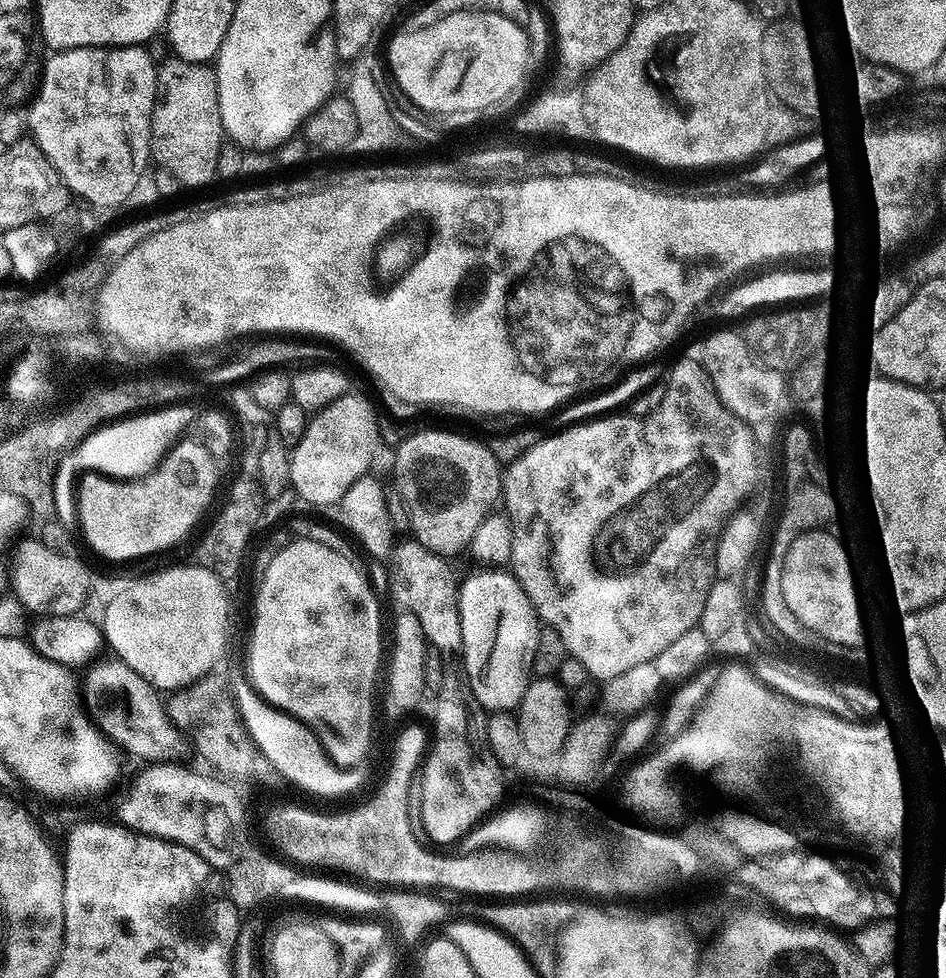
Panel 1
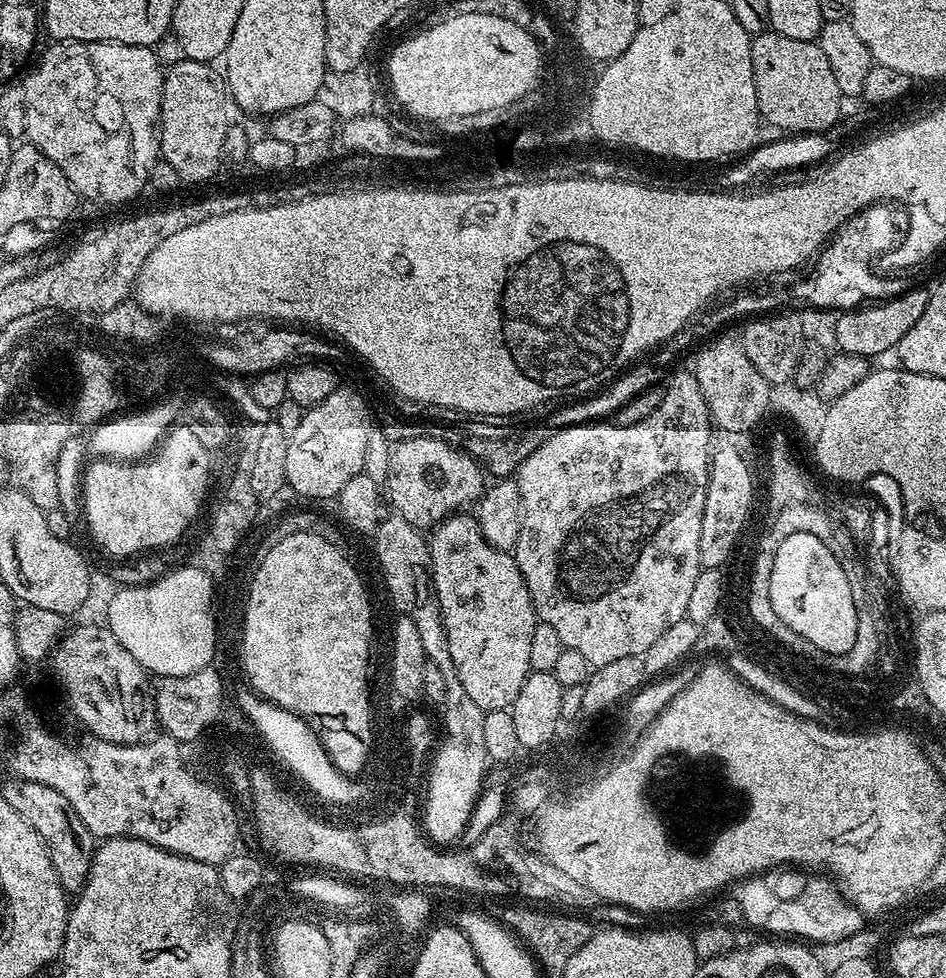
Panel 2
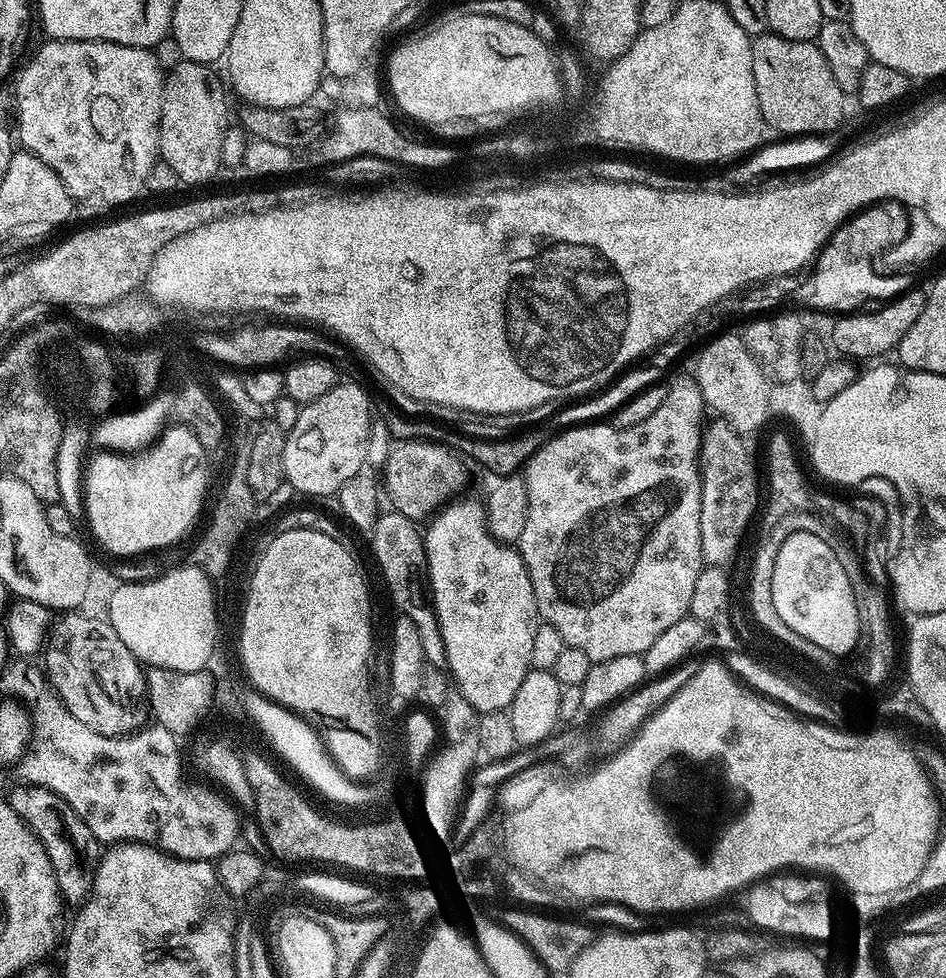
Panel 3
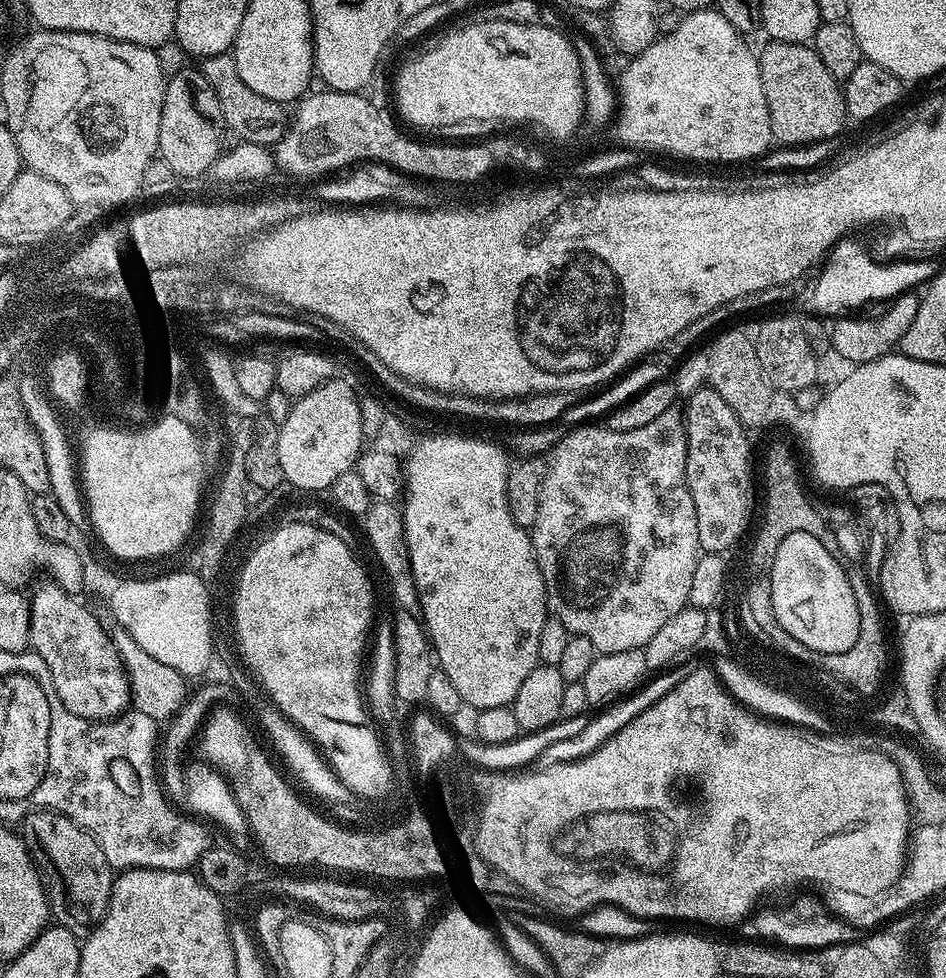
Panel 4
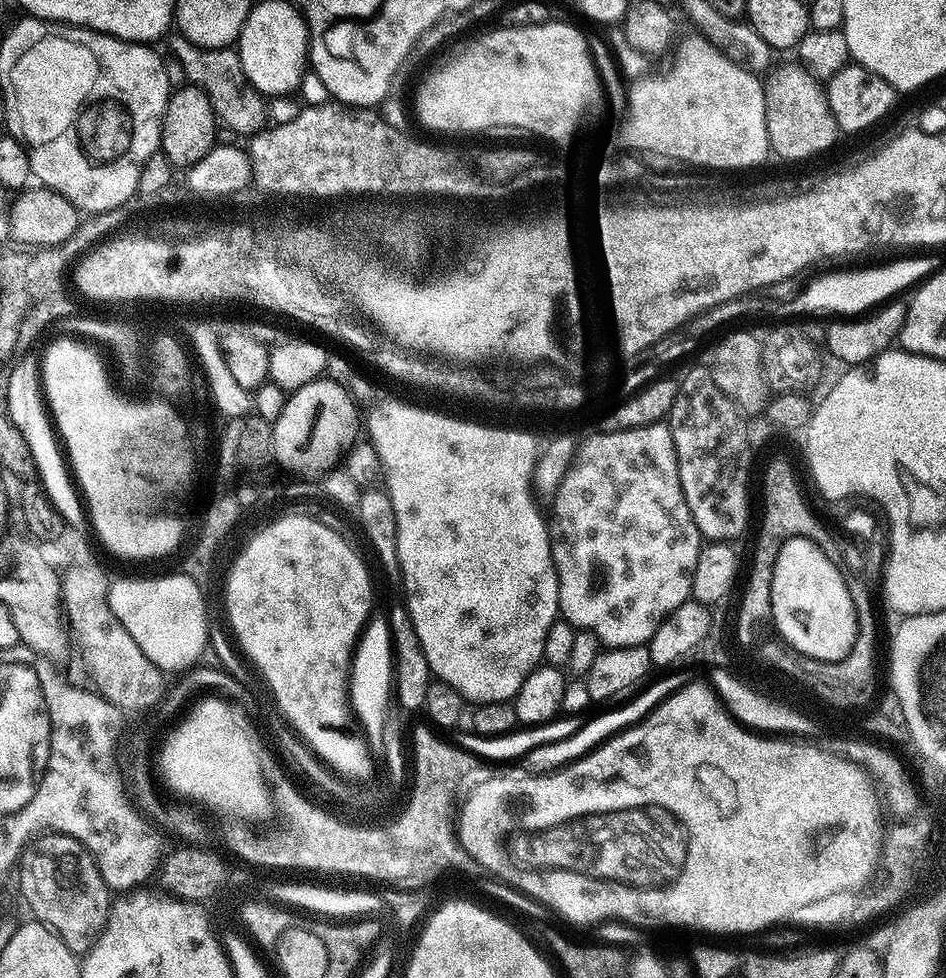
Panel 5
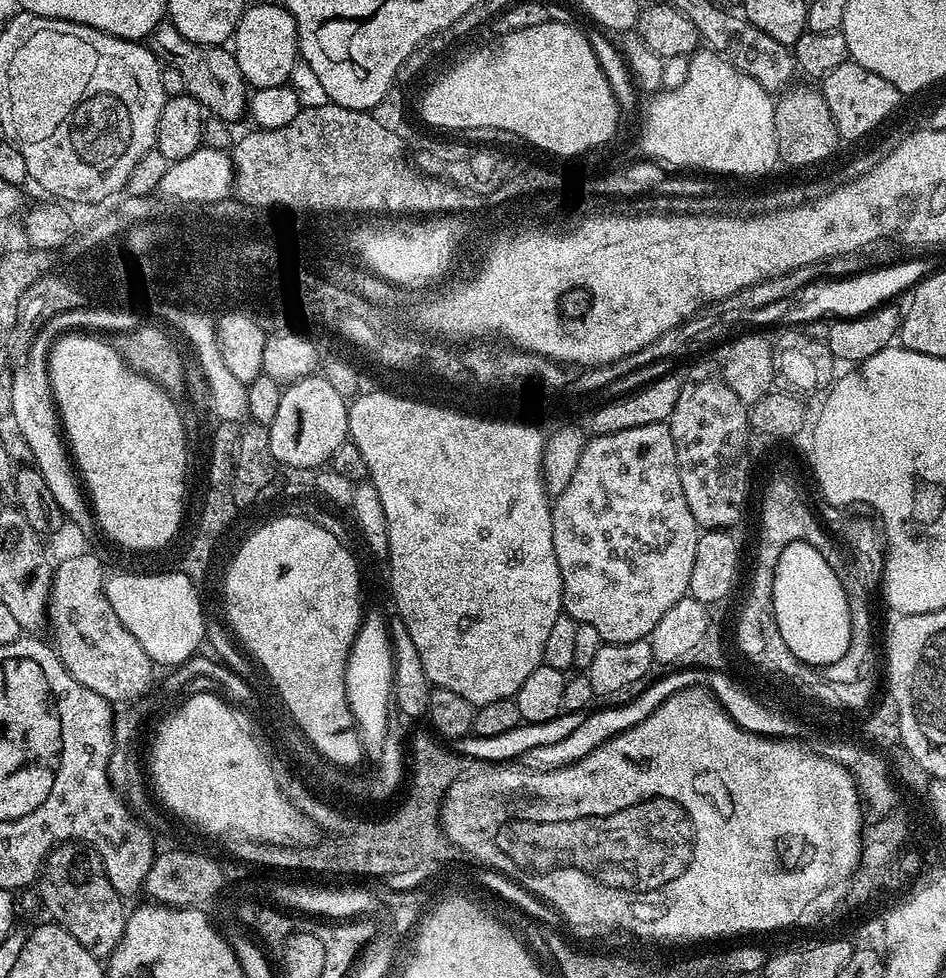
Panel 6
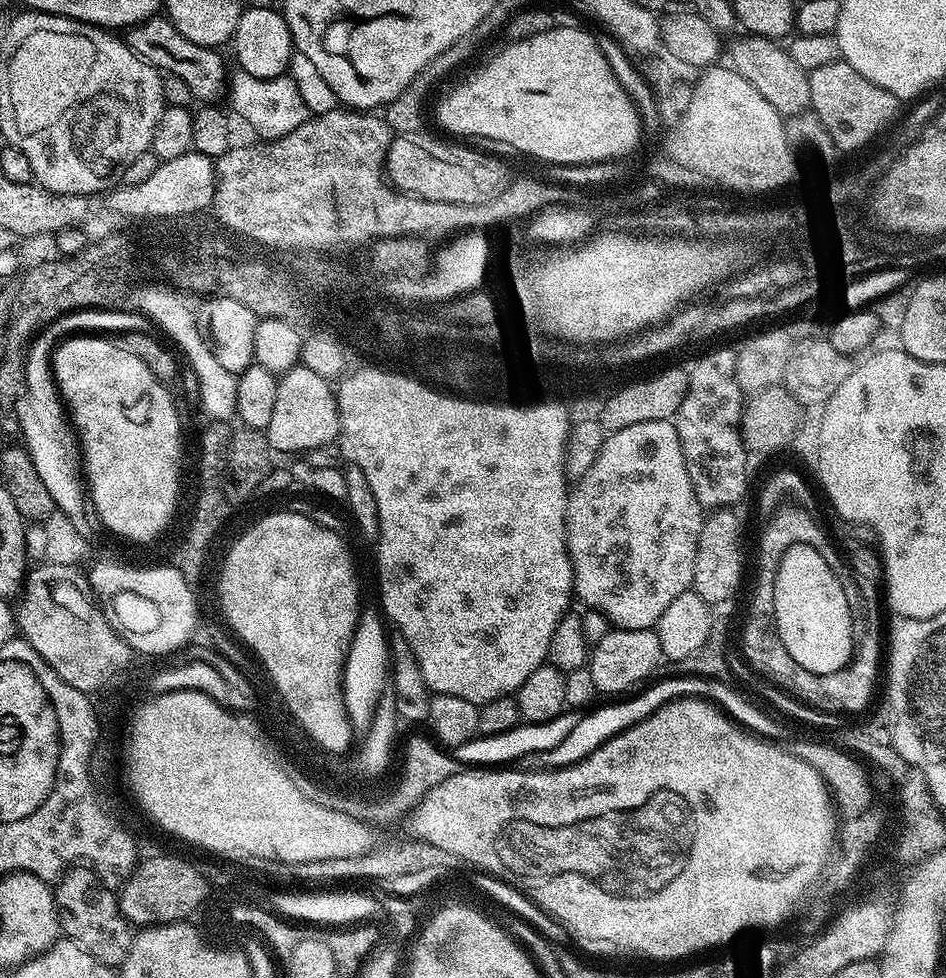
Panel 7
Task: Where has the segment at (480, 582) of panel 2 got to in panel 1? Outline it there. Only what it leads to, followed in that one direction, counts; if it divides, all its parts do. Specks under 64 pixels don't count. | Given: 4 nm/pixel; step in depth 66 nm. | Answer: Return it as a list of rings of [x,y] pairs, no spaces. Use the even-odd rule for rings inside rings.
[[[480,570],[468,576],[459,585],[458,603],[461,622],[459,647],[464,647],[463,675],[472,696],[489,713],[512,712],[519,709],[528,685],[533,679],[532,663],[538,650],[538,638],[542,621],[537,616],[526,590],[517,582],[516,577],[508,570]]]

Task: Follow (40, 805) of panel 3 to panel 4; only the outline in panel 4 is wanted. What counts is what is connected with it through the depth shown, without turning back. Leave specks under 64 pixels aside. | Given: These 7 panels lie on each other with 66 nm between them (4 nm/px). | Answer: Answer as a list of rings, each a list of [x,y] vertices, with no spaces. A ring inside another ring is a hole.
[[[32,810],[28,816],[28,832],[32,835],[31,843],[36,843],[35,851],[44,855],[46,863],[52,867],[52,884],[50,880],[50,900],[55,905],[54,912],[61,916],[61,921],[69,925],[88,924],[95,926],[106,914],[108,909],[108,900],[112,897],[112,882],[114,879],[114,869],[108,863],[107,858],[102,854],[102,850],[96,845],[96,839],[89,834],[82,826],[78,826],[69,816],[63,812],[55,810]]]

